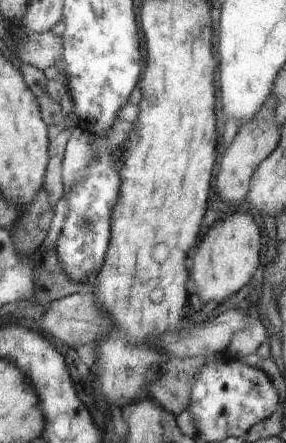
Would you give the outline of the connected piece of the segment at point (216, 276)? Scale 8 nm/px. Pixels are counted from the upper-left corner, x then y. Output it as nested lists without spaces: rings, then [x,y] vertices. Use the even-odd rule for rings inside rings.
[[[234,211],[234,215],[228,219],[216,223],[200,243],[192,259],[194,263],[190,269],[190,279],[194,283],[196,295],[204,303],[220,303],[232,297],[254,276],[254,267],[258,269],[260,263],[260,234],[255,224],[256,221],[248,211]]]

